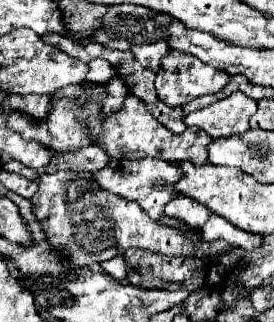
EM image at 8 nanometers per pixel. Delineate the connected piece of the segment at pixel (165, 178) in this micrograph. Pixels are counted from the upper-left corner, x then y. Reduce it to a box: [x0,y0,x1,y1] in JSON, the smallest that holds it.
[94,159,180,219]

